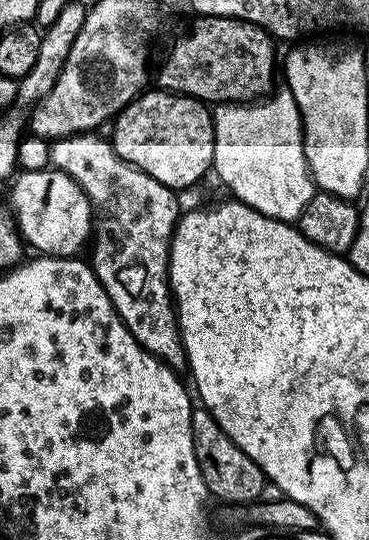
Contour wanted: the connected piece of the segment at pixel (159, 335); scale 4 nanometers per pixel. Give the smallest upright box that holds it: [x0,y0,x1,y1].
[51,133,186,369]

